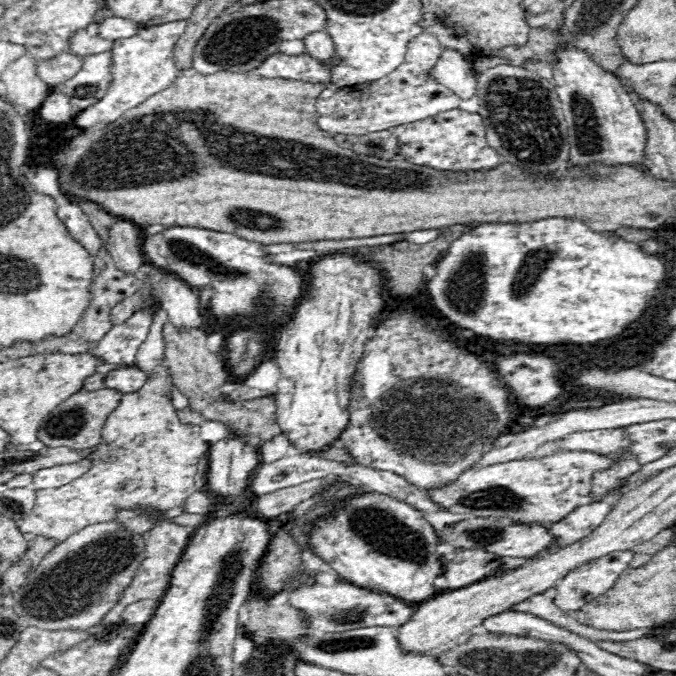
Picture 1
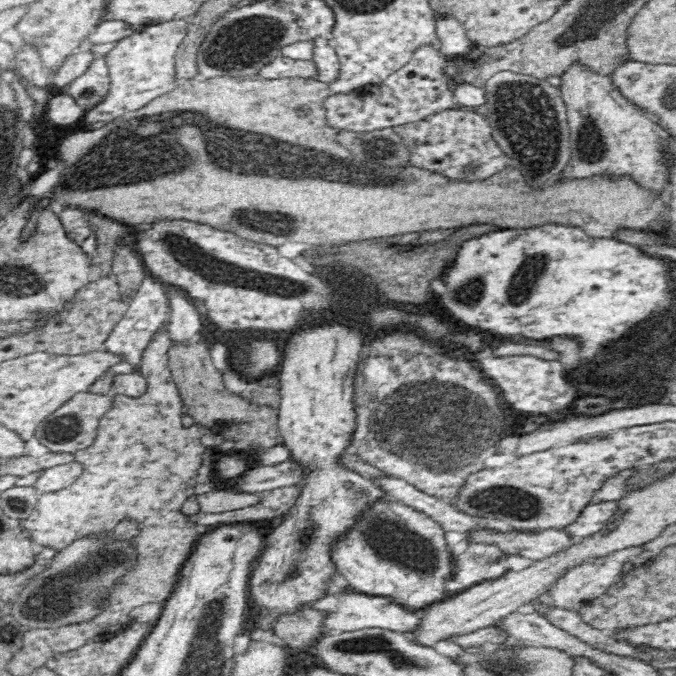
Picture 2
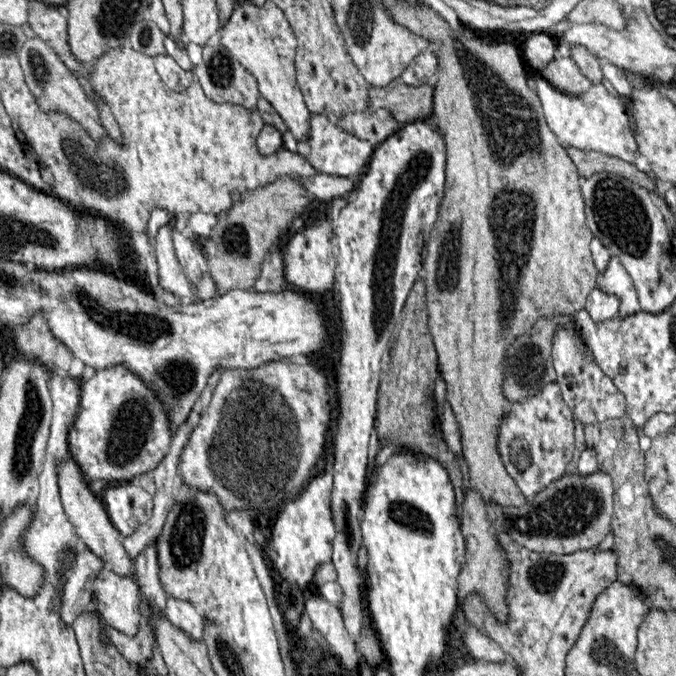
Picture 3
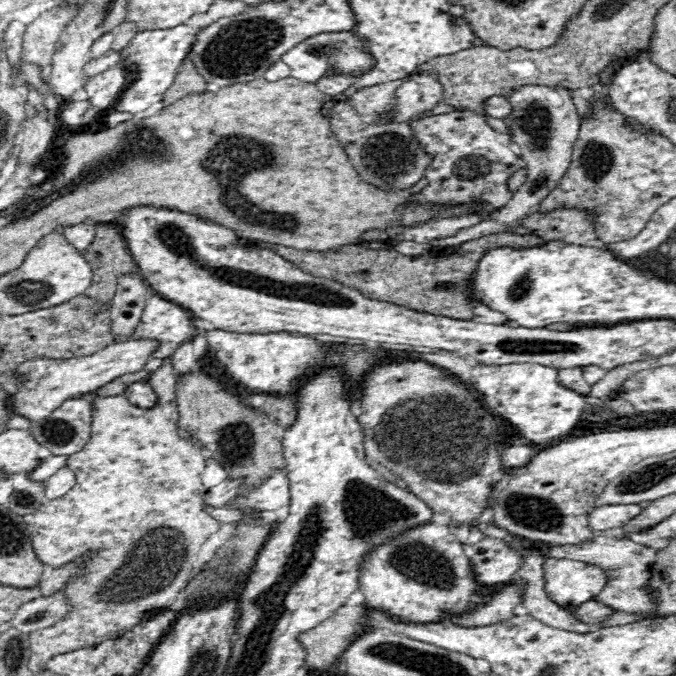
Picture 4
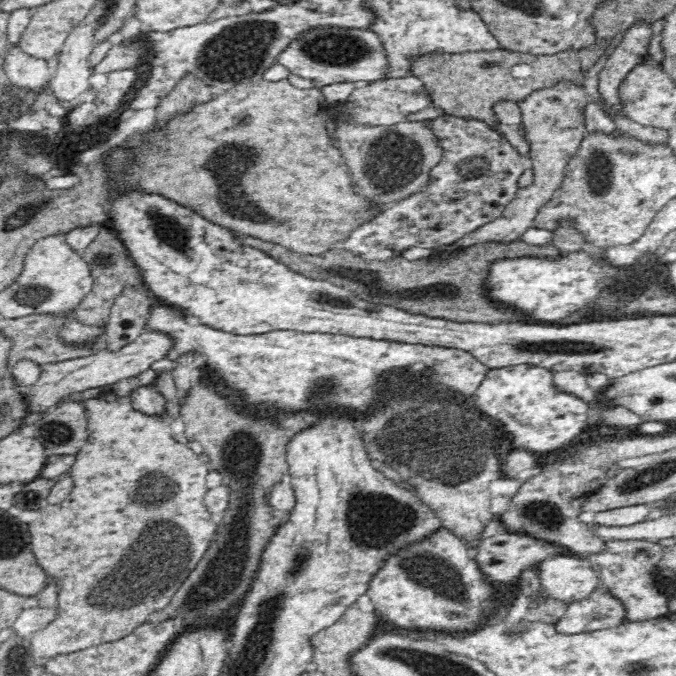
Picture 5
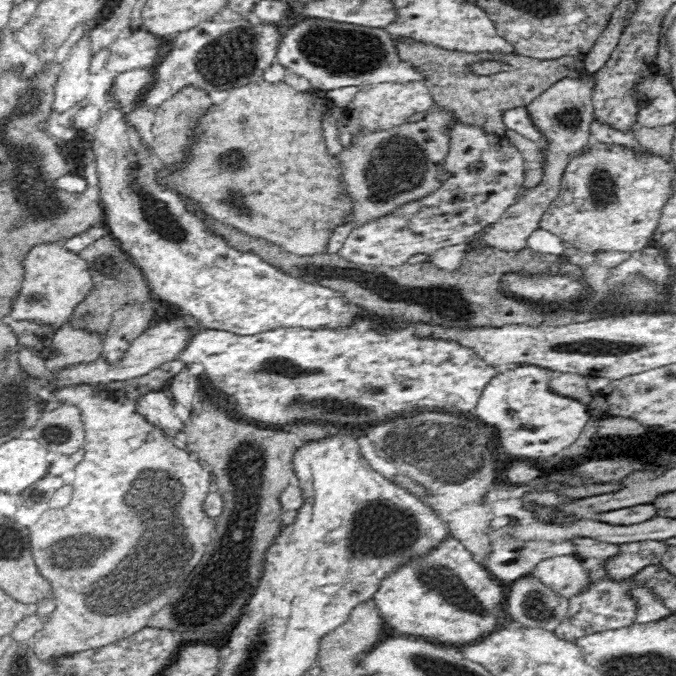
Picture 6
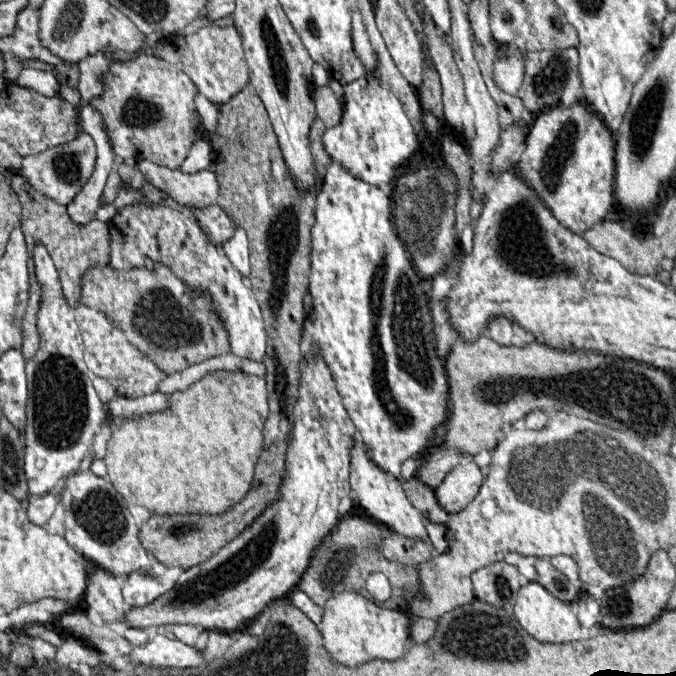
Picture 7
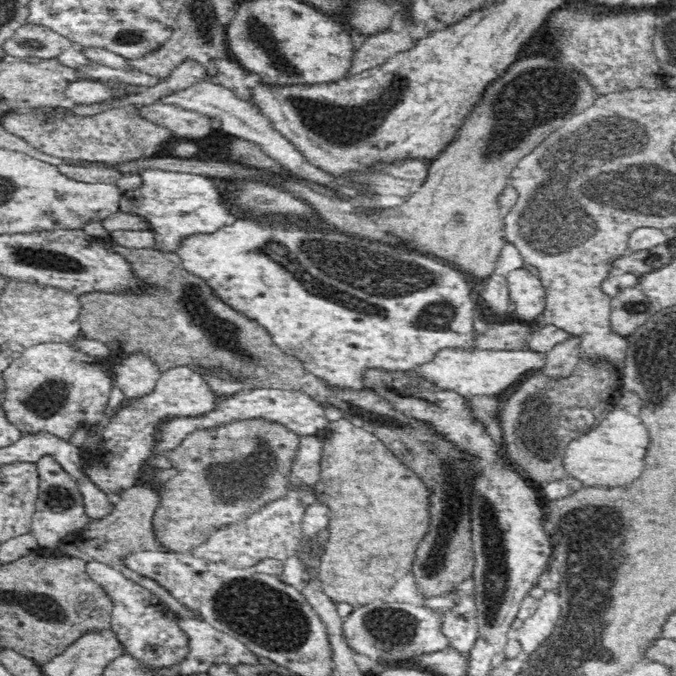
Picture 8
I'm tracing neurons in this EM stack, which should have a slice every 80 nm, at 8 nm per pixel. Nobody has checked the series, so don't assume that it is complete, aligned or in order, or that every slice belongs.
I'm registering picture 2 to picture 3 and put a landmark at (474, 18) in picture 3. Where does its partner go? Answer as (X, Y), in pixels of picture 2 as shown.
(32, 173)

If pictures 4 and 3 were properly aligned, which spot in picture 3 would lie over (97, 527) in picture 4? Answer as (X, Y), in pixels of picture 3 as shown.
(128, 115)

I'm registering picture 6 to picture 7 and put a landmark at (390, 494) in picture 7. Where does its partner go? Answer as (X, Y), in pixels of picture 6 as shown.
(174, 350)

